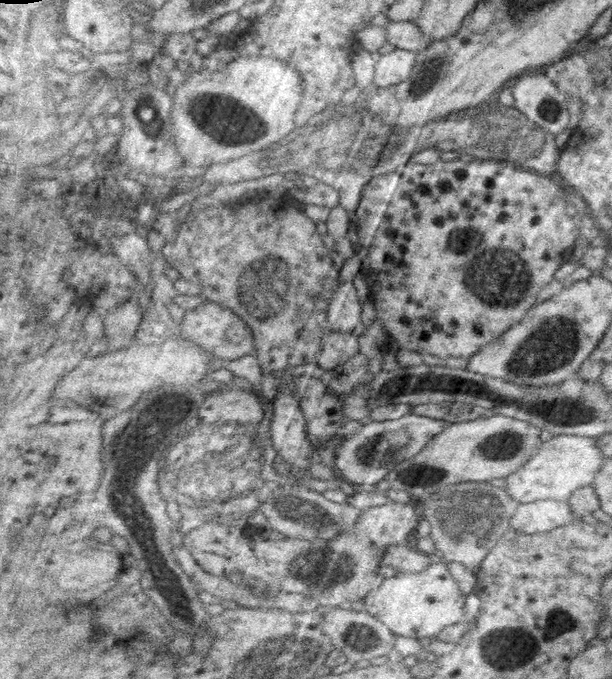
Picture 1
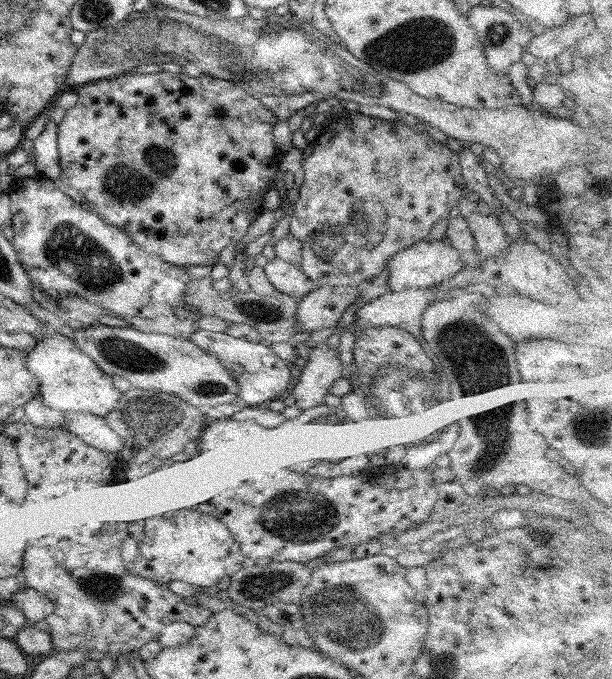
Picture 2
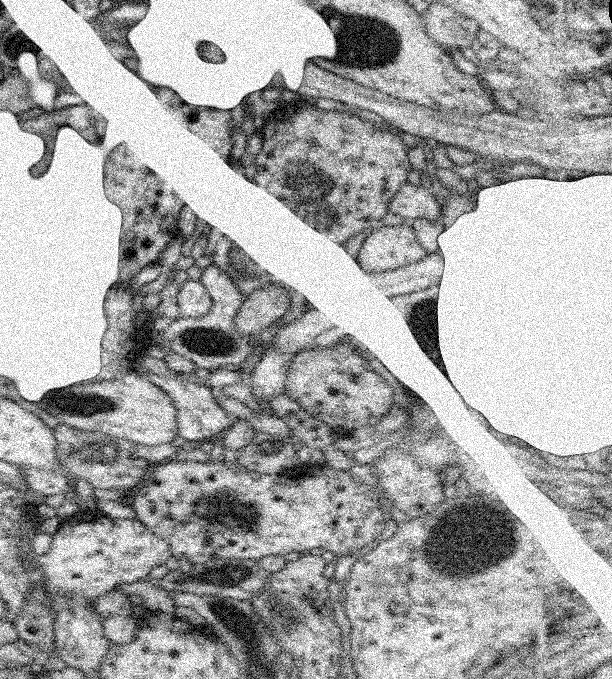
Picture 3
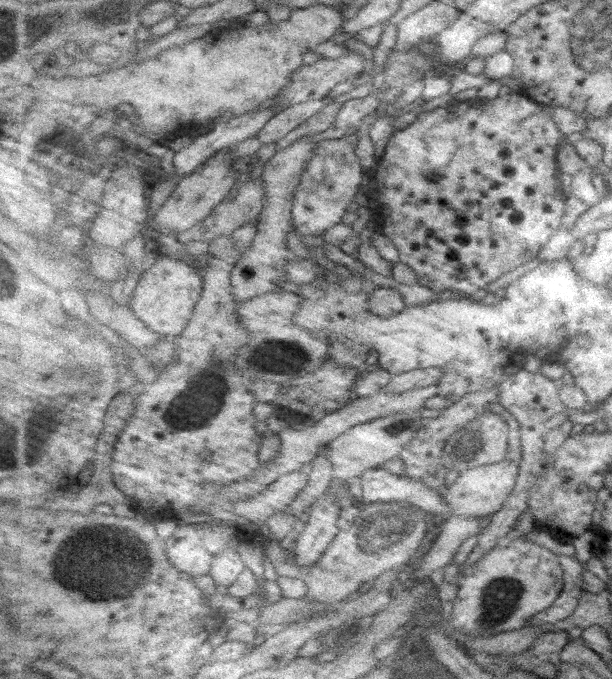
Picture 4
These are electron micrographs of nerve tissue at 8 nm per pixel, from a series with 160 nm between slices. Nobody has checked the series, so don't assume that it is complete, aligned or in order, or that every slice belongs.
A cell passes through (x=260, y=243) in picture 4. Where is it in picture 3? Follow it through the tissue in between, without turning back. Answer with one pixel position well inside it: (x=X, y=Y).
(x=266, y=306)

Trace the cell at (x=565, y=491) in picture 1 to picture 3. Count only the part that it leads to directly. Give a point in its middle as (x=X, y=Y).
(x=7, y=433)

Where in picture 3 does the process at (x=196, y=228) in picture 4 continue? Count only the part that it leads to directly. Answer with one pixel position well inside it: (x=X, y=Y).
(x=415, y=201)

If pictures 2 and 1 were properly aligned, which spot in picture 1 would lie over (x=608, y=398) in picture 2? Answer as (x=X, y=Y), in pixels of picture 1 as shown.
(x=13, y=440)

